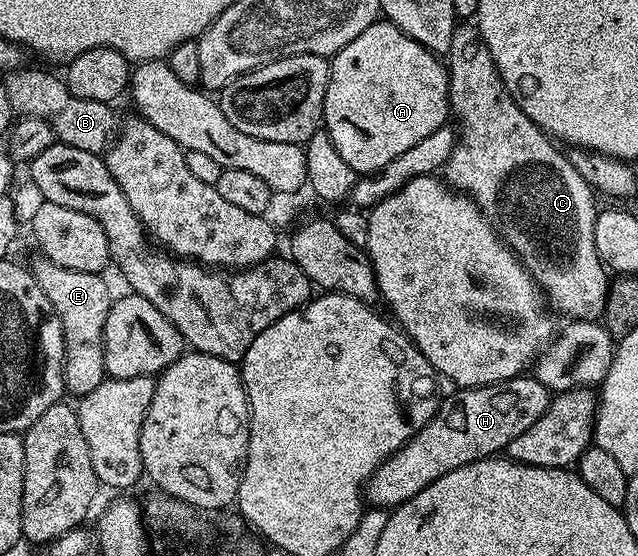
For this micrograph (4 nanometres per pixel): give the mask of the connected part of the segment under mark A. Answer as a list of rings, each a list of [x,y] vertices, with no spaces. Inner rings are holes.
[[[376,21],[358,37],[353,37],[330,60],[331,76],[323,102],[323,122],[328,137],[337,145],[349,166],[357,173],[370,173],[389,165],[405,149],[413,149],[417,141],[429,137],[433,129],[441,129],[448,122],[451,111],[447,69],[444,60],[425,45],[409,37],[397,25]]]

